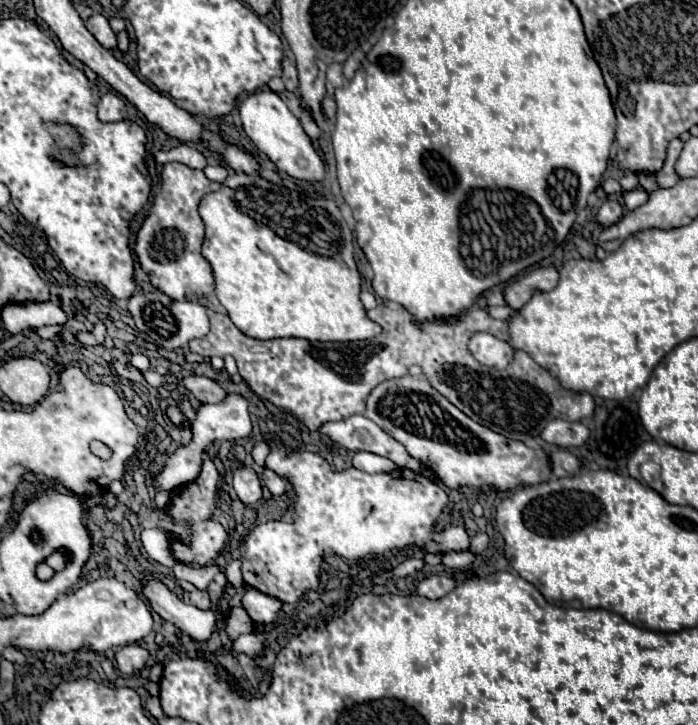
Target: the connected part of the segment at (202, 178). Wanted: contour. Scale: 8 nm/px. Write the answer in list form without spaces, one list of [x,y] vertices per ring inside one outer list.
[[[167,162],[161,170],[161,192],[155,196],[153,206],[149,208],[145,216],[139,232],[137,232],[137,240],[135,240],[135,256],[137,262],[141,266],[143,272],[151,274],[155,286],[171,296],[173,300],[185,300],[185,298],[201,298],[201,296],[209,296],[213,294],[213,272],[211,266],[207,264],[207,260],[203,260],[201,256],[201,244],[203,244],[203,222],[199,220],[199,200],[203,198],[203,194],[207,192],[215,192],[219,190],[221,184],[211,182],[203,170],[193,170],[181,162]]]

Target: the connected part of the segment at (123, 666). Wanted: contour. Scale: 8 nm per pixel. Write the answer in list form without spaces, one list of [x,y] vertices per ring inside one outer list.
[[[139,644],[123,646],[123,648],[115,654],[117,668],[119,668],[119,672],[123,672],[123,674],[133,674],[133,672],[137,672],[137,670],[143,670],[147,658],[149,658],[149,652],[147,652],[145,648],[141,648]]]

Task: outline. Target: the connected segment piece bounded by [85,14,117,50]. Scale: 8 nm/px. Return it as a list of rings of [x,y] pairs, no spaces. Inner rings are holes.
[[[93,14],[93,16],[85,22],[85,26],[87,26],[87,30],[99,40],[99,44],[101,44],[103,48],[113,50],[113,48],[117,46],[117,38],[115,38],[115,34],[113,34],[113,30],[111,30],[111,26],[109,26],[109,22],[107,22],[105,16]]]

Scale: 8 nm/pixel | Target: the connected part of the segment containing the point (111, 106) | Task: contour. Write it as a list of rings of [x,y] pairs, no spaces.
[[[113,92],[103,94],[99,100],[99,120],[101,122],[121,122],[125,118],[127,118],[125,102]]]

